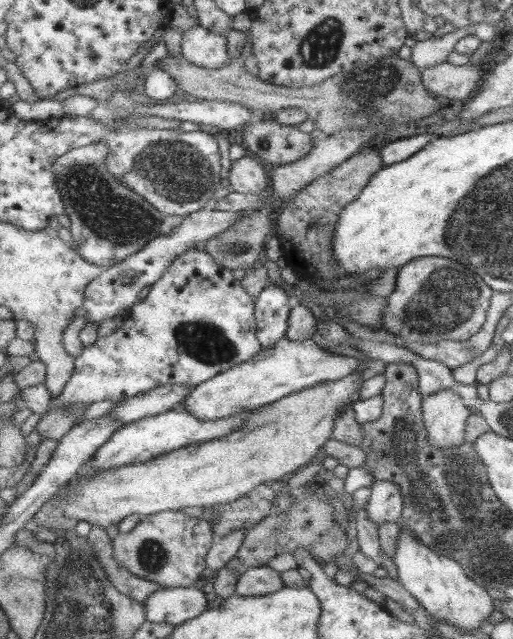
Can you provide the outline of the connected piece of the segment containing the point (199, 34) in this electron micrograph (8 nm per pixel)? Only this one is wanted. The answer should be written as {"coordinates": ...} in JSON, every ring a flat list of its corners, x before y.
{"coordinates":[[200,25,183,32,181,51,188,61,204,69,221,68,230,60,227,36]]}

